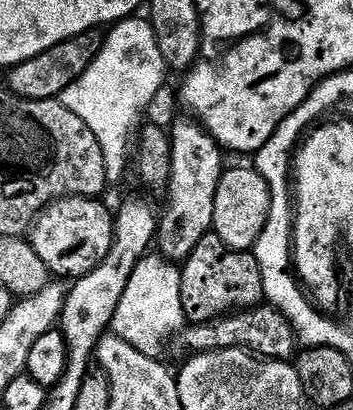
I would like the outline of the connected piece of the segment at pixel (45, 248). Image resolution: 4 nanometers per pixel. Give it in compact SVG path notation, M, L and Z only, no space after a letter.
M68 197L48 203L39 212L29 228L29 242L32 249L45 261L52 276L66 277L74 281L87 275L111 252L115 236L115 220L112 208L99 203L95 197Z

